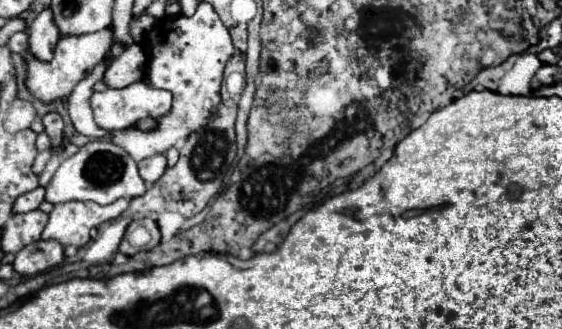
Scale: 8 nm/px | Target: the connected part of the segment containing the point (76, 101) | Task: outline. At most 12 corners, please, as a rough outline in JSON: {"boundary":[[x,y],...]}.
{"boundary":[[100,62],[68,96],[74,128],[90,138],[108,138],[92,122],[88,96],[102,80]]}

